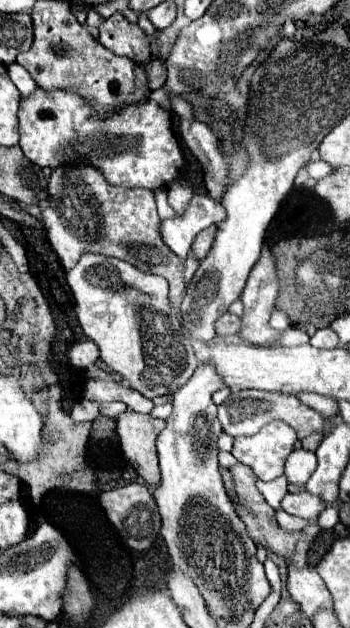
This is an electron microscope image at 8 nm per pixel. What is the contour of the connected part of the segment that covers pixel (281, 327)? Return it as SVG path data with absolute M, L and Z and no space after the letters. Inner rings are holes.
M275 309L275 311L271 313L271 321L269 321L269 323L271 323L273 329L277 329L277 331L285 331L285 329L291 327L291 319L289 319L289 315L287 315L283 309Z

